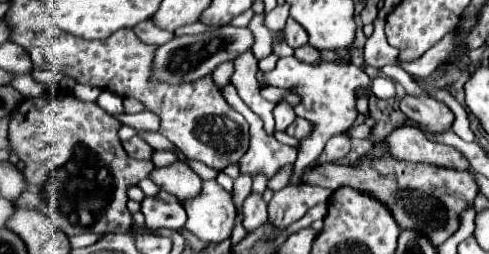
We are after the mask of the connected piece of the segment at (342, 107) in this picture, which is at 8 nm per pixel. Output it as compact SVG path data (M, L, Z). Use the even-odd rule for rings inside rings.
M289 56L289 58L279 58L277 66L271 72L267 72L267 74L259 72L257 80L261 80L267 86L277 86L277 88L299 92L301 94L301 104L295 106L295 112L297 112L297 116L307 118L307 120L311 120L315 124L313 134L309 138L301 140L299 156L297 156L297 162L293 166L293 174L291 174L289 186L299 186L303 182L301 180L303 178L303 170L311 162L317 160L317 156L323 152L325 142L333 134L339 134L339 132L347 130L351 126L351 122L355 120L355 116L357 116L355 90L359 86L363 86L369 92L369 76L361 68L357 68L353 64L337 66L337 64L321 62L319 66L307 66L307 64L299 62L299 60L295 60L295 56Z

